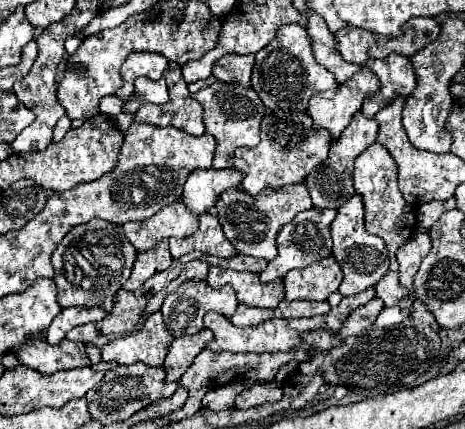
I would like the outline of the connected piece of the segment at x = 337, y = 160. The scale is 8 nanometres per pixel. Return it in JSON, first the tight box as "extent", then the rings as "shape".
{"extent":[305,112,377,210],"shape":[[[359,112],[359,116],[355,116],[355,120],[351,120],[351,124],[343,130],[339,140],[335,144],[331,144],[329,158],[323,164],[319,164],[319,168],[315,168],[315,172],[311,172],[305,180],[305,186],[309,188],[309,194],[311,194],[315,208],[321,208],[321,210],[323,208],[341,208],[355,194],[355,190],[353,190],[353,162],[375,140],[377,140],[375,118],[365,118]]]}

